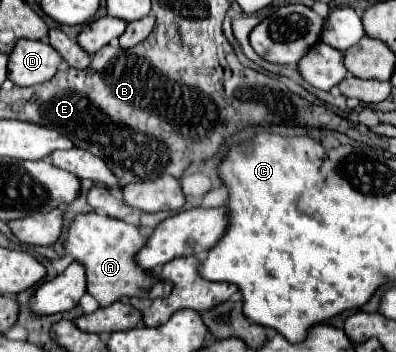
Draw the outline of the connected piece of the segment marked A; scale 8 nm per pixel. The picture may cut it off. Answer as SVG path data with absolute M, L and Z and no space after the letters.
M90 211L90 213L80 213L70 221L64 249L74 261L84 265L88 293L100 305L108 305L122 297L158 299L158 297L168 295L168 291L172 289L170 283L152 279L134 263L134 255L140 251L144 243L146 243L146 237L140 235L140 229L136 225L128 225L120 219L112 219L108 215Z

